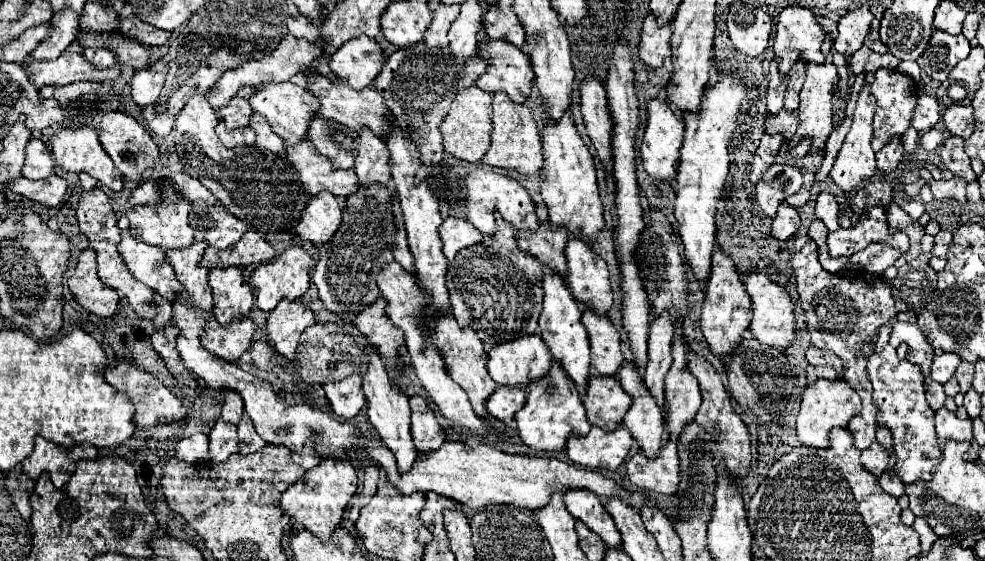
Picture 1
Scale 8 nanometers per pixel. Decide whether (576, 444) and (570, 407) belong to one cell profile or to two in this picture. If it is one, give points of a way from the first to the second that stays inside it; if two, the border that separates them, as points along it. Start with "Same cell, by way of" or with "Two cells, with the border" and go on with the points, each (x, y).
Two cells, with the border (565, 449), (567, 439), (573, 433), (576, 433), (577, 435), (586, 435), (591, 430), (592, 426)

